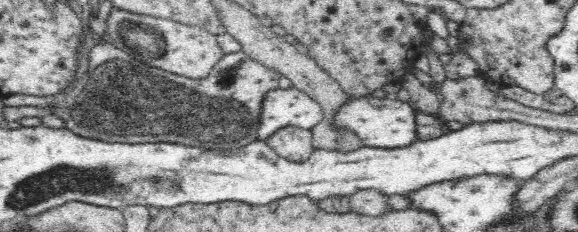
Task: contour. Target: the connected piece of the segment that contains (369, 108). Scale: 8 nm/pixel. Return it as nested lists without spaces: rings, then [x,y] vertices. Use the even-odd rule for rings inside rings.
[[[371,95],[354,97],[339,110],[333,125],[353,131],[368,147],[398,149],[422,140],[417,134],[418,111],[409,102],[402,102],[393,96],[382,99]]]

